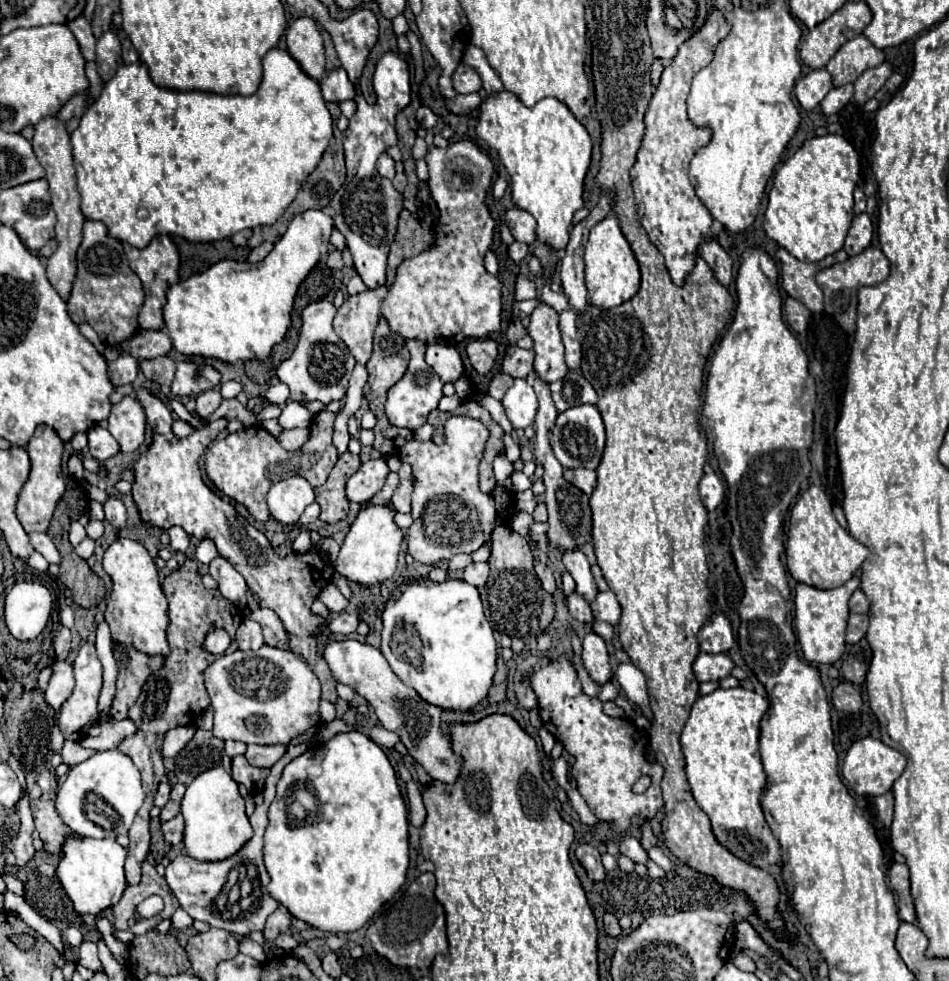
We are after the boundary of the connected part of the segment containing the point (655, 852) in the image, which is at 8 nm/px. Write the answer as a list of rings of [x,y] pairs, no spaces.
[[[651,847],[647,853],[649,853],[649,859],[651,859],[651,861],[655,861],[661,869],[665,869],[665,871],[669,871],[669,869],[671,869],[671,861],[663,855],[663,851],[661,851],[661,849]]]

